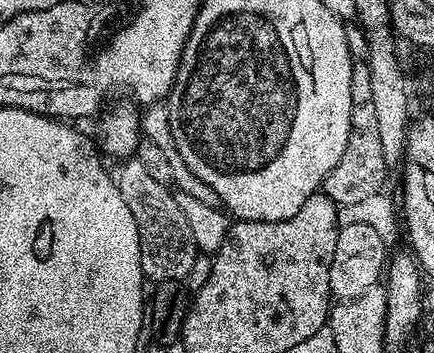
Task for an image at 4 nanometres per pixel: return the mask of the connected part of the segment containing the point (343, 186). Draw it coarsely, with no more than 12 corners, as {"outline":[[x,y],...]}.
{"outline":[[366,61],[351,68],[351,127],[322,193],[342,208],[380,193],[381,148]]}

